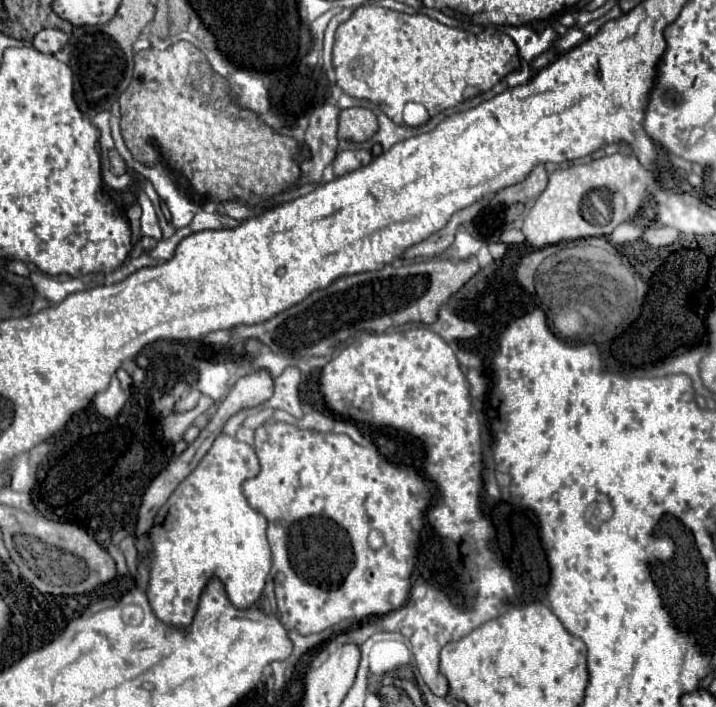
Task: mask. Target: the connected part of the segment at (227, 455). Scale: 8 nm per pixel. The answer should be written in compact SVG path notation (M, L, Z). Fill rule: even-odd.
M219 435L211 445L211 449L205 453L205 457L201 459L201 463L197 465L197 469L185 481L179 483L179 487L173 491L165 507L159 511L155 525L149 533L153 553L149 563L147 601L155 617L161 619L163 623L187 629L195 617L199 597L205 591L209 579L213 577L217 577L223 583L227 599L237 609L249 609L259 601L271 569L271 549L265 535L267 519L249 507L241 491L241 483L247 477L255 477L255 473L259 473L259 459L255 455L255 449L247 443L237 441L235 437Z

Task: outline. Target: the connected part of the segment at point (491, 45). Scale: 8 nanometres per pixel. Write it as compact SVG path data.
M377 5L359 7L345 23L339 25L333 47L333 69L337 85L345 95L371 101L381 107L381 111L395 123L403 123L403 107L407 103L421 103L429 115L437 115L461 101L471 99L489 91L507 73L521 69L521 57L515 41L497 27L487 27L483 33L473 35L455 27L447 27L423 13L407 15Z

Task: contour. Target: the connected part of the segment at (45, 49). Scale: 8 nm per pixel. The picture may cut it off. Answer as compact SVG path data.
M43 29L33 37L33 47L41 53L57 53L69 41L69 35L61 29Z

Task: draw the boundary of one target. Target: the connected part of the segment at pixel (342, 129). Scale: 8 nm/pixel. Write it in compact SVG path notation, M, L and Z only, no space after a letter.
M363 107L345 109L339 115L339 139L353 141L353 143L365 143L377 133L377 117Z

